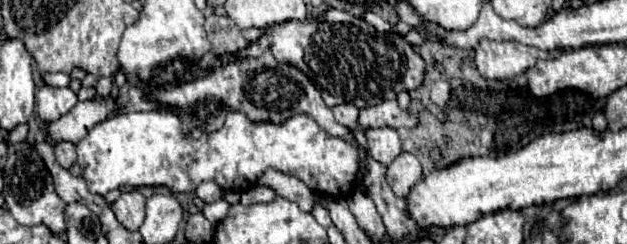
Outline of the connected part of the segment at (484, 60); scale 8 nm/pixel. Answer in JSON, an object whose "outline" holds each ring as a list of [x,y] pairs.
{"outline":[[[481,39],[475,47],[475,65],[485,79],[513,79],[533,67],[539,59],[552,58],[551,52],[517,41]]]}

